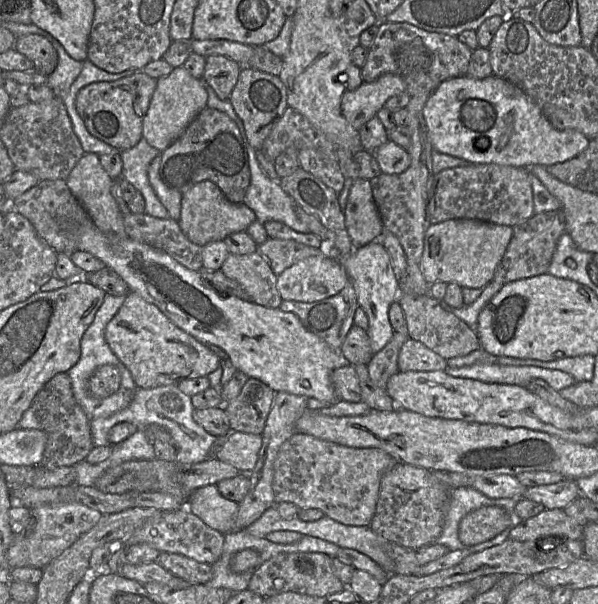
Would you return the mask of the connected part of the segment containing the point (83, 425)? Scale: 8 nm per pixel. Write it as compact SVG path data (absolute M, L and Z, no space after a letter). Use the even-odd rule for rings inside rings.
M59 373L52 377L34 397L31 409L47 435L43 458L39 466L54 470L61 467L74 467L85 461L95 447L91 424L75 400L71 379L67 373Z

